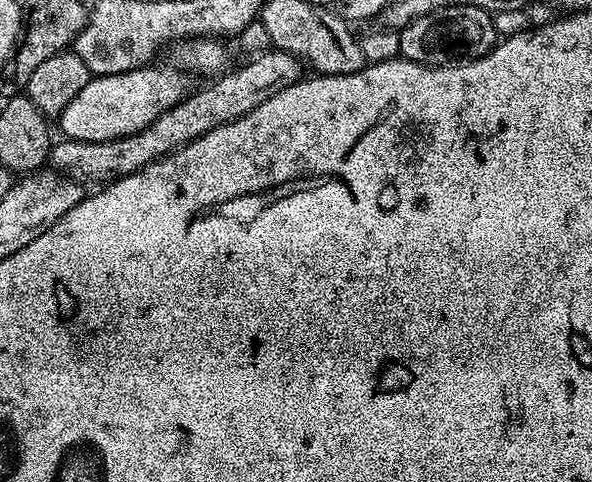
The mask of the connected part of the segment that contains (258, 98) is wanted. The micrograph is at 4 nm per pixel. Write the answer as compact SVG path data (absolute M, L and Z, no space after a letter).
M271 48L266 52L256 53L250 60L252 62L247 62L244 66L237 67L236 70L234 68L228 69L214 80L208 81L211 82L208 86L203 86L200 90L192 89L187 97L180 100L173 109L159 116L153 124L149 124L149 128L145 128L141 132L130 134L124 138L114 138L108 142L56 141L51 147L50 165L56 171L62 172L66 177L82 180L84 183L99 182L95 184L106 184L113 182L117 178L136 174L138 170L142 170L150 162L158 162L166 154L171 154L174 150L178 150L179 147L187 146L193 140L205 136L213 128L217 128L221 124L229 124L233 120L237 120L241 115L253 112L253 108L257 108L257 104L265 104L265 100L269 100L277 92L281 92L285 88L292 86L294 82L300 81L300 59L296 58L294 54L288 54L285 50Z

